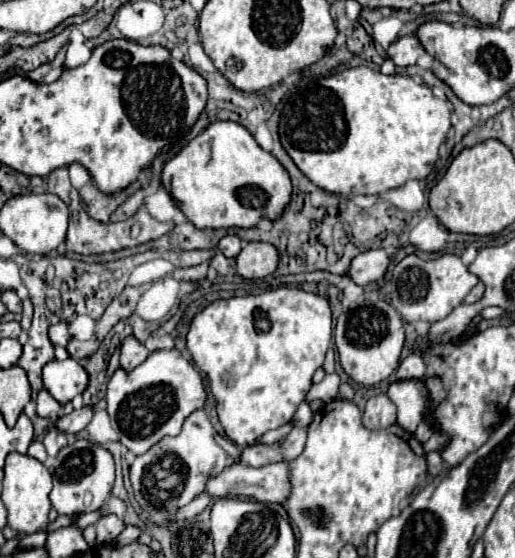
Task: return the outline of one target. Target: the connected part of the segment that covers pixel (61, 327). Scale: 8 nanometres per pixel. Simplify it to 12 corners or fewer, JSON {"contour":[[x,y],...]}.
{"contour":[[55,321],[49,327],[53,345],[67,345],[69,331],[65,321]]}

